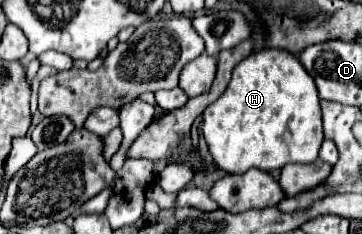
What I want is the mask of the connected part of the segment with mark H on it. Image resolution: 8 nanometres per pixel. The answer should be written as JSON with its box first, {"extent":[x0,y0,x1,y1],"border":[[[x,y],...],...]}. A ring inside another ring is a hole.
{"extent":[202,48,324,174],"border":[[[264,48],[258,52],[252,52],[234,68],[230,86],[226,88],[226,92],[204,110],[202,132],[214,162],[230,174],[244,174],[250,168],[270,172],[290,162],[298,162],[298,164],[314,162],[318,158],[318,150],[324,140],[318,102],[320,98],[318,98],[316,84],[296,56],[280,48]]]}

